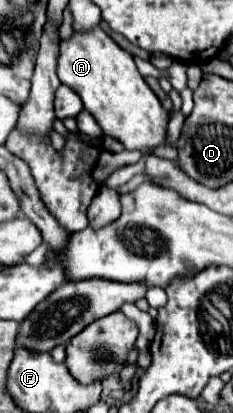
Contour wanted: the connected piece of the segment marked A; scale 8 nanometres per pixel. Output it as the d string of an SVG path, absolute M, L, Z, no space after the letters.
M101 27L91 33L75 33L69 41L61 41L57 75L63 85L71 87L81 97L103 135L121 141L127 151L137 149L149 157L159 145L167 145L169 111L163 109L157 95L139 75L131 53L121 49Z

